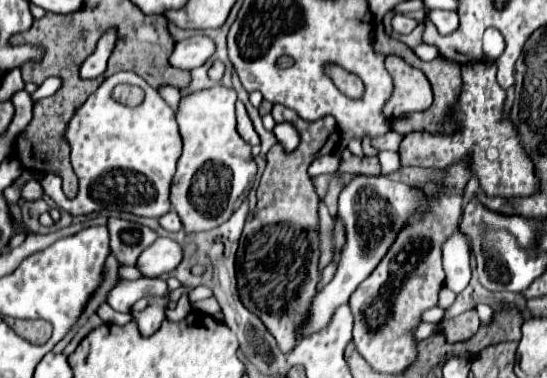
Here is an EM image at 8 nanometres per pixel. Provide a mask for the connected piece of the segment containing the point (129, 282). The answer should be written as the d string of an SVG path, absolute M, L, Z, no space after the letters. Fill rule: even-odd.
M140 277L140 279L118 279L118 283L108 293L106 301L112 309L128 313L130 307L142 299L152 295L166 295L166 281L156 277Z

